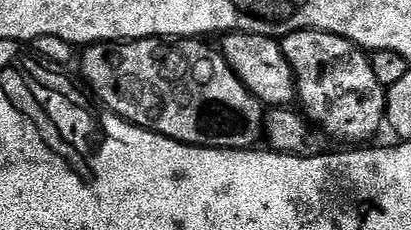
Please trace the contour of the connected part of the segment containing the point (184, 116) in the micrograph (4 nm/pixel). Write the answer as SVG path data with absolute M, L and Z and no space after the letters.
M144 37L141 41L99 41L96 45L84 46L82 53L85 54L82 57L80 54L79 65L81 61L81 73L85 76L86 81L84 81L84 84L88 86L92 96L104 108L111 113L116 113L123 120L138 125L140 129L146 130L150 134L169 137L183 145L201 145L205 149L252 149L258 144L257 140L259 142L262 140L265 132L266 106L262 105L259 99L255 99L255 95L251 95L251 91L247 91L247 87L235 75L235 71L231 71L225 56L214 46L212 49L211 46L204 45L205 43L201 39L166 39L163 37Z

